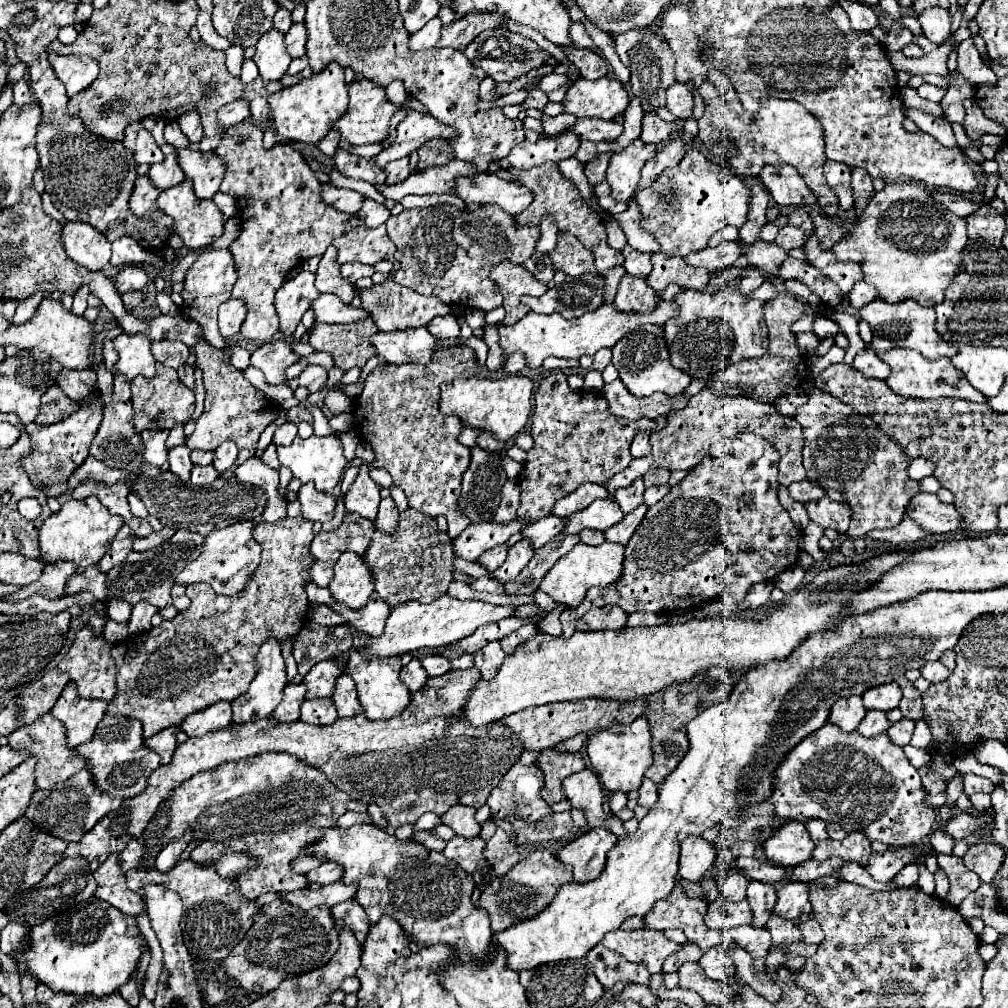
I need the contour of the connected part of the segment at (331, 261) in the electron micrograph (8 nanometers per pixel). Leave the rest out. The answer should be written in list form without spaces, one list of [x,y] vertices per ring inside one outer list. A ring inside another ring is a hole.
[[[329,246],[315,272],[315,286],[319,292],[331,292],[331,294],[339,296],[345,304],[349,304],[355,296],[355,286],[341,278],[335,256],[337,256],[337,250],[333,246]]]

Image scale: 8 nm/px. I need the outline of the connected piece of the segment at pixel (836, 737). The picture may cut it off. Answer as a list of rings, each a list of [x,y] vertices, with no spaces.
[[[825,724],[797,744],[789,756],[783,760],[775,774],[773,796],[769,802],[775,804],[777,822],[781,826],[785,820],[805,822],[807,818],[819,818],[823,822],[837,822],[847,832],[863,832],[873,842],[883,842],[887,846],[919,846],[933,832],[937,824],[937,810],[925,804],[927,790],[921,782],[917,768],[905,758],[903,748],[893,746],[887,734],[877,734],[863,738],[857,732],[843,732],[839,726]]]

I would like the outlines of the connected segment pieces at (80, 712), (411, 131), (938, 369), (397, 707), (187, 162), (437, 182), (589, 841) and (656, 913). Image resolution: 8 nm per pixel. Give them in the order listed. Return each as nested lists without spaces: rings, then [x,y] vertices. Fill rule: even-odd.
[[[69,682],[61,692],[61,698],[53,706],[51,714],[63,722],[67,746],[75,748],[83,742],[89,742],[97,724],[105,716],[107,702],[105,700],[85,700],[77,696],[75,686]]]
[[[409,110],[409,114],[401,120],[401,124],[395,130],[395,142],[383,148],[371,160],[375,162],[375,166],[383,168],[387,162],[403,158],[409,152],[417,150],[429,138],[453,138],[453,134],[455,132],[449,126],[437,122],[433,116]]]
[[[901,348],[887,350],[881,358],[883,358],[883,362],[887,362],[891,366],[891,376],[885,382],[897,394],[911,396],[911,398],[951,396],[951,398],[963,398],[963,400],[971,400],[971,402],[985,402],[985,396],[977,394],[977,390],[973,390],[973,386],[969,386],[969,382],[965,382],[965,376],[961,374],[961,370],[957,370],[951,364],[949,358],[927,360],[927,358],[919,356],[919,352],[915,352],[915,350],[901,350]]]
[[[353,654],[347,664],[347,674],[355,680],[355,688],[359,694],[359,702],[363,706],[363,714],[369,720],[381,720],[381,718],[393,718],[401,714],[401,710],[409,704],[409,690],[399,680],[401,660],[399,658],[385,658],[385,660],[373,660],[367,662],[359,654]]]
[[[175,150],[177,162],[187,180],[193,182],[197,198],[213,198],[219,190],[225,166],[215,152],[193,152],[193,150]]]
[[[453,160],[443,168],[427,168],[423,172],[411,174],[405,182],[393,186],[379,186],[381,192],[393,196],[393,200],[401,200],[407,194],[445,194],[453,188],[453,180],[457,176],[475,176],[477,170],[469,162]]]
[[[591,828],[577,840],[557,852],[557,858],[573,866],[573,882],[589,882],[601,876],[607,852],[615,846],[617,836],[605,828]]]
[[[679,886],[667,896],[667,900],[659,900],[651,912],[643,918],[645,928],[651,930],[667,930],[679,928],[685,932],[687,940],[695,942],[703,952],[721,944],[721,932],[709,930],[705,926],[707,904],[699,898],[687,898]]]

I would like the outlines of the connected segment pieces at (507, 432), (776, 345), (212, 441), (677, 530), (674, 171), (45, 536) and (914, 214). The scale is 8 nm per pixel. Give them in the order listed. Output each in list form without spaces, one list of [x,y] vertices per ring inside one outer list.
[[[509,374],[503,378],[467,378],[467,380],[453,380],[451,384],[441,386],[441,414],[451,414],[461,418],[465,426],[475,430],[489,430],[497,440],[511,440],[517,436],[529,416],[531,416],[531,396],[533,396],[533,382],[523,374]]]
[[[775,274],[769,280],[777,290],[777,296],[773,300],[765,302],[765,306],[763,306],[765,324],[769,328],[769,347],[761,358],[741,360],[741,362],[745,362],[745,366],[739,366],[739,376],[743,374],[743,380],[739,378],[739,384],[745,390],[745,394],[741,392],[741,396],[757,400],[757,402],[765,402],[765,404],[775,404],[781,396],[785,396],[787,390],[801,386],[807,376],[807,358],[801,356],[801,350],[797,346],[797,336],[791,332],[791,324],[797,322],[805,314],[807,304],[803,300],[787,294],[785,280],[779,274]]]
[[[205,338],[197,342],[195,356],[197,356],[197,366],[203,370],[203,386],[205,386],[205,410],[197,418],[195,432],[187,438],[185,446],[189,450],[215,450],[223,440],[233,440],[237,444],[238,457],[235,464],[220,475],[222,479],[229,480],[235,476],[235,469],[245,460],[253,458],[255,446],[259,440],[259,434],[265,430],[267,424],[271,424],[279,414],[281,408],[271,404],[263,392],[253,388],[243,374],[233,368],[223,364],[223,352],[217,350],[215,346],[209,346]]]
[[[739,434],[713,444],[703,460],[677,486],[673,486],[665,498],[647,510],[641,526],[637,526],[625,546],[621,582],[617,582],[617,586],[589,590],[581,606],[565,608],[561,612],[559,620],[563,624],[563,636],[569,638],[575,632],[577,620],[581,620],[593,606],[615,604],[627,614],[663,614],[677,608],[697,608],[703,602],[725,594],[735,602],[741,602],[751,586],[757,582],[769,582],[783,570],[795,566],[801,552],[801,530],[791,522],[787,510],[779,504],[777,464],[777,450],[757,434]]]
[[[697,148],[689,150],[677,166],[665,170],[649,188],[637,192],[633,200],[643,214],[641,226],[655,236],[661,252],[669,256],[687,256],[705,248],[709,238],[727,224],[743,226],[749,210],[747,186],[729,168],[711,162]]]
[[[89,496],[85,500],[67,500],[61,506],[61,510],[51,514],[39,528],[41,562],[49,564],[57,560],[67,560],[67,562],[73,562],[77,570],[85,570],[87,566],[93,566],[99,562],[99,558],[113,542],[121,524],[123,524],[121,518],[117,518],[115,514],[109,514],[109,510],[105,510],[99,498]]]
[[[891,182],[883,190],[875,192],[869,198],[861,216],[851,222],[851,230],[841,238],[831,252],[837,260],[853,260],[863,268],[865,282],[877,288],[879,298],[885,302],[899,302],[911,298],[921,306],[935,306],[943,302],[945,290],[951,286],[951,280],[957,272],[961,260],[961,250],[967,244],[967,228],[963,218],[945,210],[941,204],[933,202],[927,188],[917,182]]]

